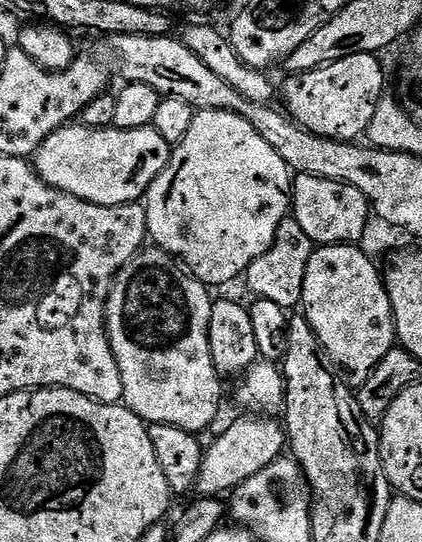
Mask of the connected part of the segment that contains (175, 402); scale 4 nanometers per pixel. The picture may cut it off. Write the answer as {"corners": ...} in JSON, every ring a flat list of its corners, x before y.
{"corners":[[155,245,145,246,138,252,122,270,116,274,116,280,112,283,112,291,108,294,108,308,106,309,106,321,108,322,108,340,114,349,114,357,118,361,118,369,122,373,122,389,124,390,123,406,130,408,138,418,151,425,153,423,165,423,174,425,178,429,186,429,193,433,201,433,216,419,220,411,220,383,222,377,216,372,216,366,210,353,210,313,214,302,209,288,198,281,171,255,167,255,162,248]]}

